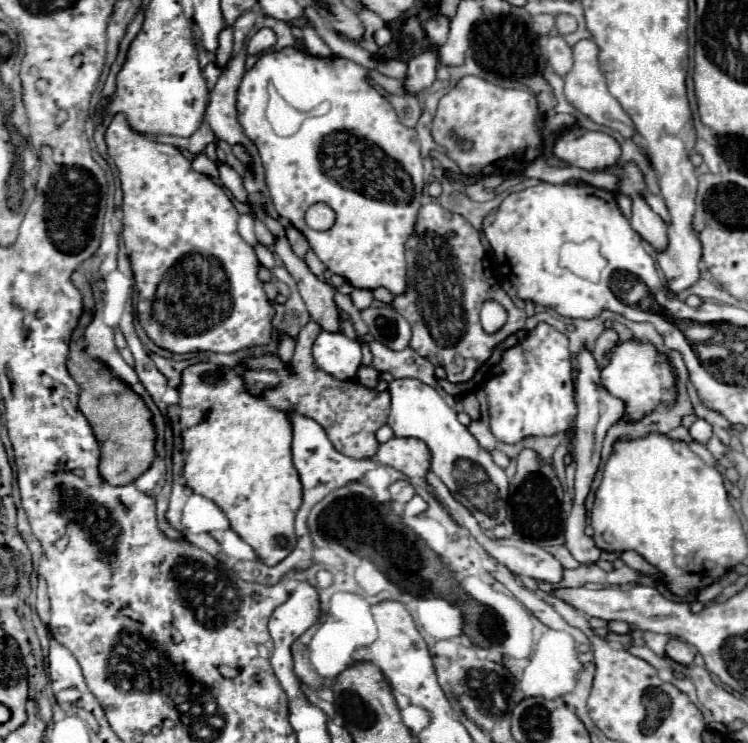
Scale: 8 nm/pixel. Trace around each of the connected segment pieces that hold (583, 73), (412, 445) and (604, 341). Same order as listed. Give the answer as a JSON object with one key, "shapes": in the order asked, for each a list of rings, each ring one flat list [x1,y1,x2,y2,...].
{"shapes":[[[580,40,572,50,574,50,574,66,564,78,564,94,566,94,568,102,576,110,586,114,592,122,614,128,622,136,634,136,636,128,634,128,632,120,622,110,622,106,616,102,616,98,612,98,612,94,606,90,606,80,598,68,598,46,592,40]],[[392,438,378,448,376,460,396,468,398,472,414,480,414,484,426,486,424,474,430,468,430,454,424,442,416,438]],[[604,330,602,336,596,340,596,348,592,352,592,356,596,358,598,366,604,364,604,356,618,344,618,334,614,330]]]}

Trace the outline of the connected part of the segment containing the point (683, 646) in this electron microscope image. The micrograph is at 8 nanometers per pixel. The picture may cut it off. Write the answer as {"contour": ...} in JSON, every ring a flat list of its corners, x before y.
{"contour":[[672,638,668,644,666,644,666,656,672,658,674,662,682,664,682,666,688,666,692,660,694,660,694,646,678,640,678,638]]}

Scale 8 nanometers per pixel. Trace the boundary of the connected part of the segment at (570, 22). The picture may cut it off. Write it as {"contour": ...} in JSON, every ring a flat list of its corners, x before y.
{"contour":[[558,14,554,20,554,28,558,34,570,34,576,30,576,20,570,14]]}

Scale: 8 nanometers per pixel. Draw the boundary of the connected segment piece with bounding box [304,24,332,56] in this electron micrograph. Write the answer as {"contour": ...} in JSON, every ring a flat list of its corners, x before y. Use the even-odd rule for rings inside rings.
{"contour":[[310,24,304,26,304,44,312,56,330,56,332,54,330,46,314,32,314,28]]}

